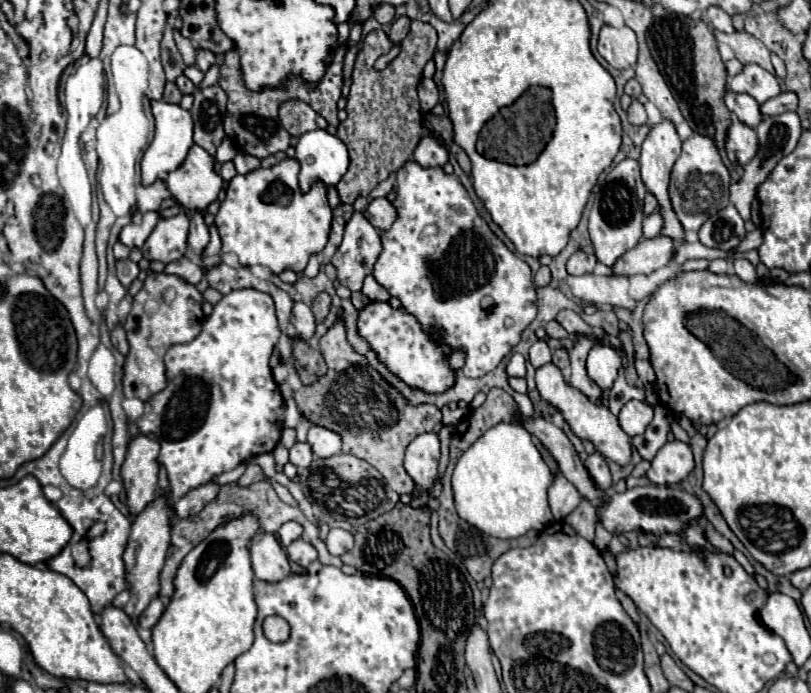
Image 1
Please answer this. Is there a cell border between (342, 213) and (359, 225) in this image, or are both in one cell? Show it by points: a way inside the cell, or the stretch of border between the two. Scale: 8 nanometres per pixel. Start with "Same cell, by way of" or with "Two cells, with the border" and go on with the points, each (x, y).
Two cells, with the border (331, 263), (337, 248), (341, 245), (345, 226), (354, 212)

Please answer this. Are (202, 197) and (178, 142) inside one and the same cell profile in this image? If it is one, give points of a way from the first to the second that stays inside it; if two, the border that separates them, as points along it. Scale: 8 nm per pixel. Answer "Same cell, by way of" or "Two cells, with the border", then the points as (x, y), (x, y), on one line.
Two cells, with the border (165, 178), (166, 175), (169, 175), (169, 172), (173, 172), (173, 170), (176, 170), (183, 164), (189, 148), (194, 143)

